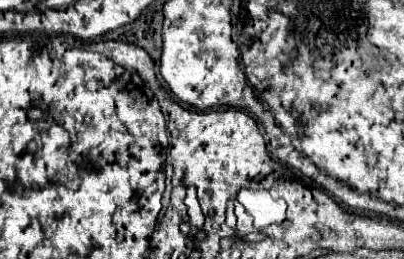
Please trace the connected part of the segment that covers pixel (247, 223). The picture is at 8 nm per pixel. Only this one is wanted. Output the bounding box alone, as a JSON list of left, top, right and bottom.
[234,200,258,236]

